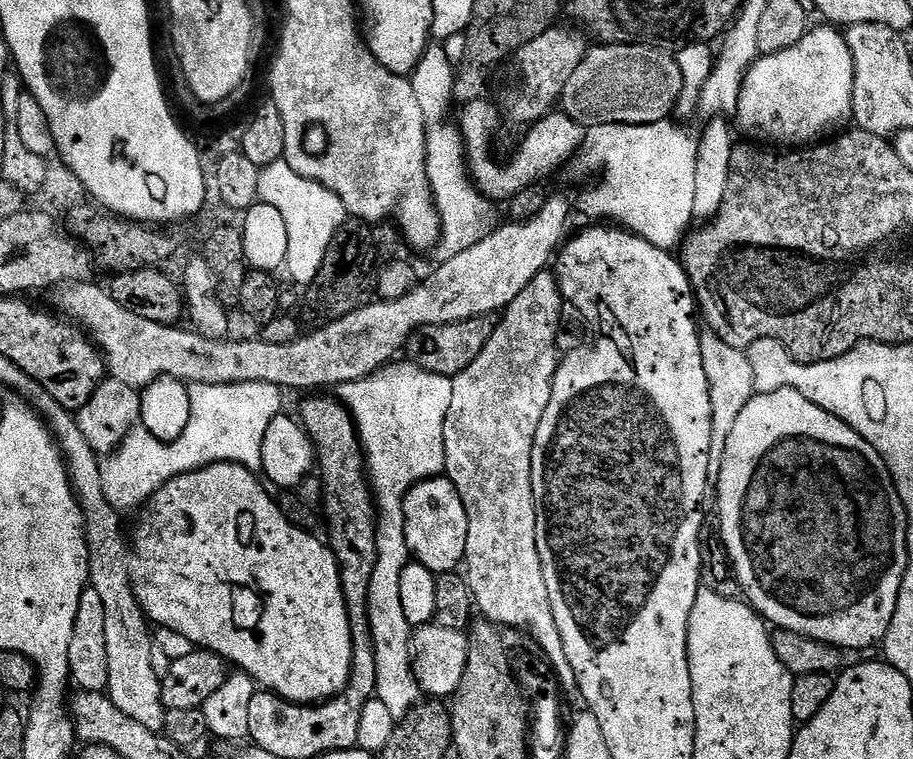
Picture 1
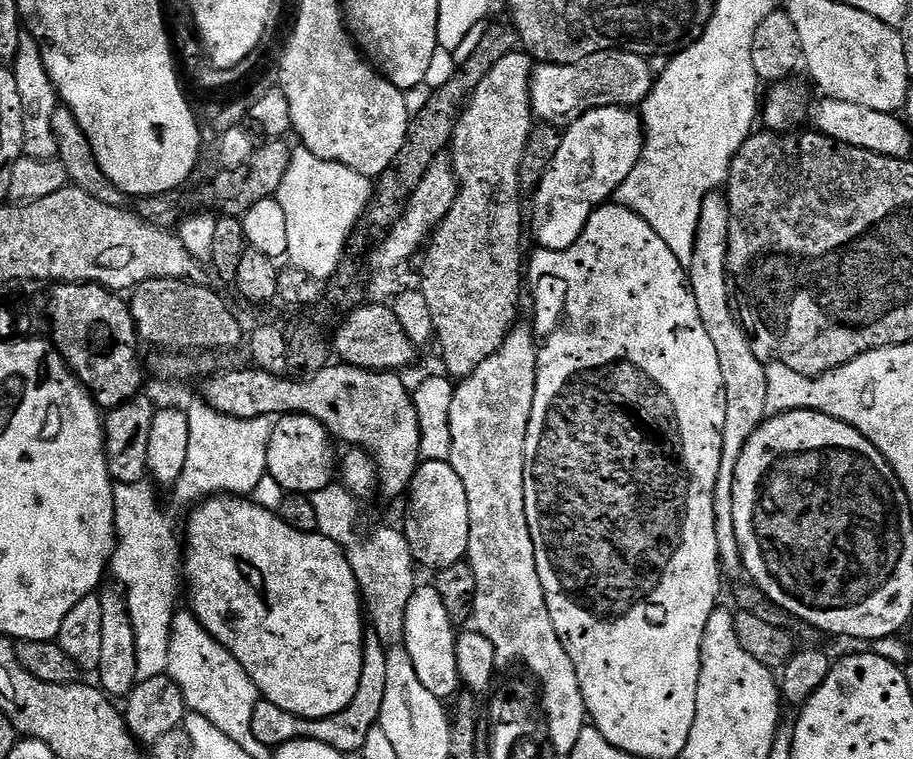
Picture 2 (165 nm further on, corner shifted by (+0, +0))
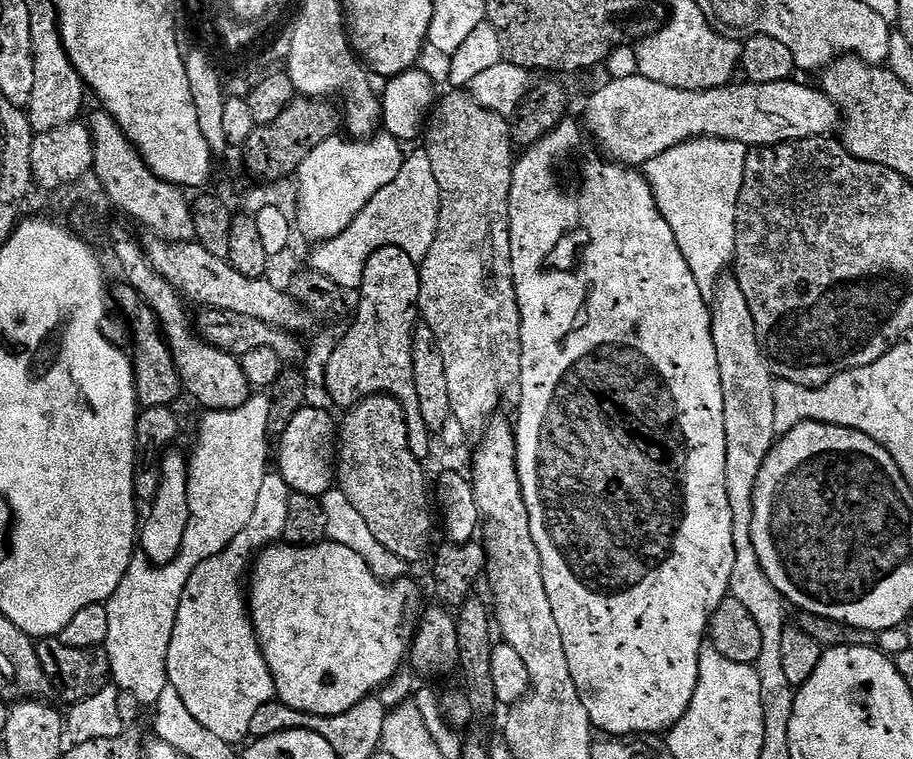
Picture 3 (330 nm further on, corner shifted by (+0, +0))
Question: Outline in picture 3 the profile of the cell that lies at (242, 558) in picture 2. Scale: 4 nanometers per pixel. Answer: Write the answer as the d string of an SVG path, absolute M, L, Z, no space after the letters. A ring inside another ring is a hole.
M273 542L262 549L250 564L246 599L256 641L274 678L279 703L306 714L333 716L358 706L358 702L383 688L409 655L414 632L410 624L408 628L408 603L415 592L408 578L389 587L350 546Z

